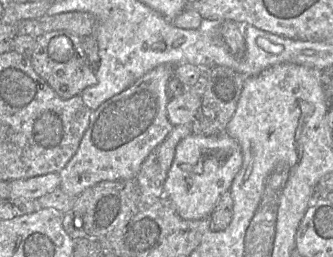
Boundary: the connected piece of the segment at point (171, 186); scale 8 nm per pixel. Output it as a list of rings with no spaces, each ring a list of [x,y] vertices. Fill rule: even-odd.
[[[191,133],[176,146],[173,162],[164,182],[163,195],[168,198],[180,217],[196,220],[209,217],[220,196],[229,191],[242,165],[239,144],[227,133],[213,136]]]

